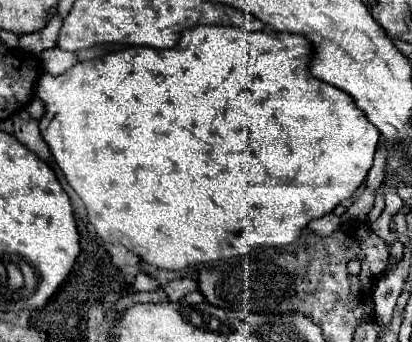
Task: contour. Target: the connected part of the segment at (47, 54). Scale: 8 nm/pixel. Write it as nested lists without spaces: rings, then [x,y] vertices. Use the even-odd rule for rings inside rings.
[[[54,47],[54,49],[48,49],[42,53],[42,61],[44,61],[44,69],[50,75],[62,75],[64,71],[68,71],[70,67],[74,67],[78,63],[78,57],[76,57],[76,53],[66,53],[66,51]]]

